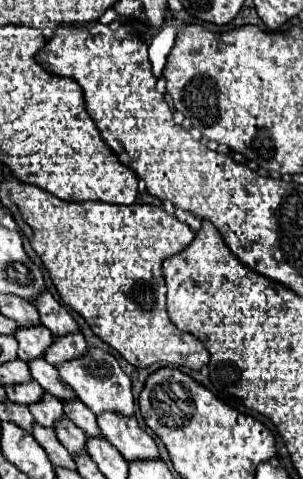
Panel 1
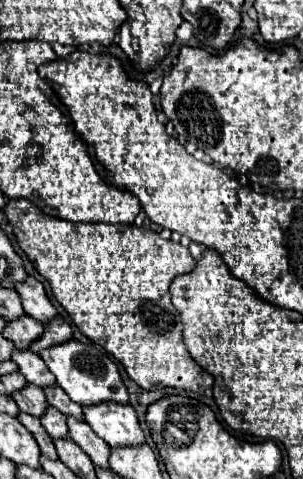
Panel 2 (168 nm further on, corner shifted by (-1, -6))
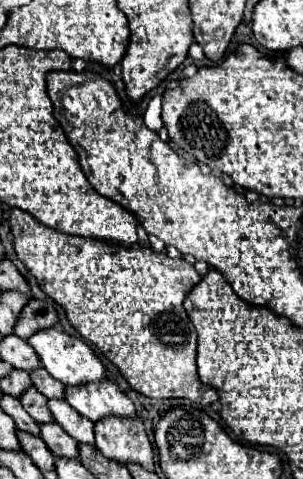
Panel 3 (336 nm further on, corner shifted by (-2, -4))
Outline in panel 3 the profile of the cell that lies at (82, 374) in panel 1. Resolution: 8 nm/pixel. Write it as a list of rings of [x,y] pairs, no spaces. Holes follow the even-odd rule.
[[[47,328],[47,330],[39,330],[33,336],[27,338],[27,344],[33,346],[33,350],[37,352],[37,356],[41,358],[43,368],[57,378],[63,384],[69,386],[79,386],[85,382],[99,382],[105,378],[105,366],[101,364],[101,360],[93,354],[93,350],[89,348],[89,344],[85,344],[81,338],[75,338],[59,328]]]

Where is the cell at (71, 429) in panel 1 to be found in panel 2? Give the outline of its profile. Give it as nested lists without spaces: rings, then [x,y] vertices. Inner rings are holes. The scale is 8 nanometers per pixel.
[[[48,408],[48,412],[42,416],[42,426],[46,428],[46,432],[52,438],[68,438],[68,424],[66,424],[66,416],[62,412],[58,412],[56,408]]]

